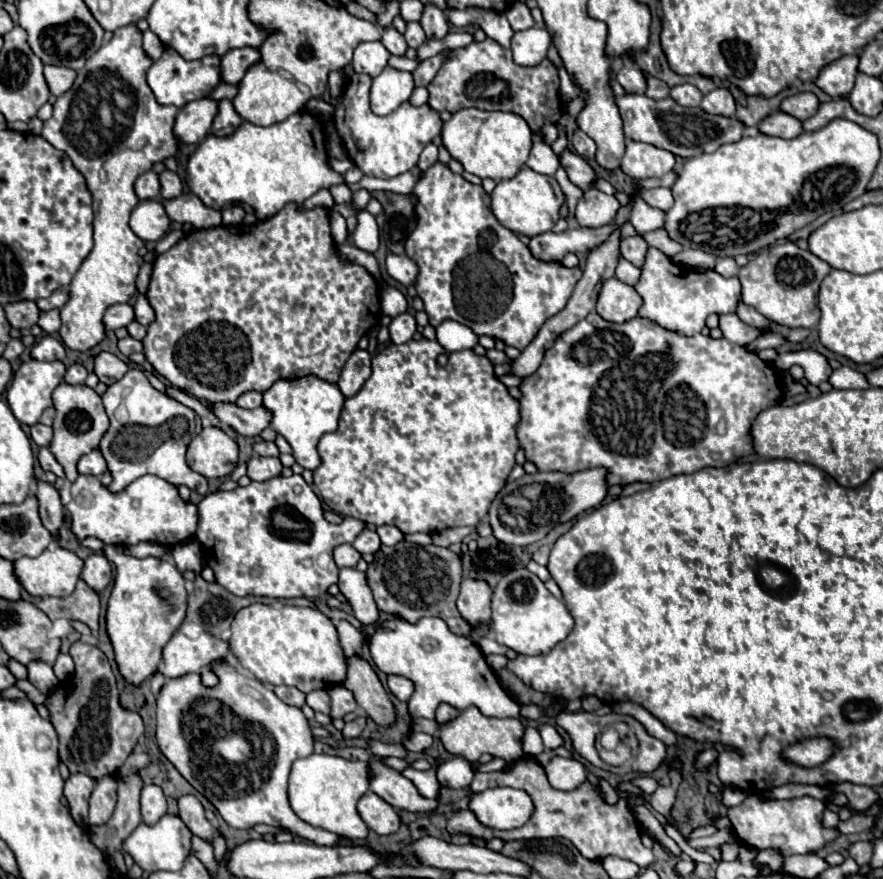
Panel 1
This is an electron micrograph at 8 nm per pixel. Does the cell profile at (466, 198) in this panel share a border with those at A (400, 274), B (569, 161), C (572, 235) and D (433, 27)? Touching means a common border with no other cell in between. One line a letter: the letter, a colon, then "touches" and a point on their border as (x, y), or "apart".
A: touches (415, 265)
B: apart
C: touches (541, 259)
D: apart

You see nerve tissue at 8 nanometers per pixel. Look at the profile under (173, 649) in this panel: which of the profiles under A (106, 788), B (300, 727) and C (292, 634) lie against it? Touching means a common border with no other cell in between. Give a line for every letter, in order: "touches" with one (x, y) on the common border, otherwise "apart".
A: apart
B: touches (200, 675)
C: touches (229, 648)

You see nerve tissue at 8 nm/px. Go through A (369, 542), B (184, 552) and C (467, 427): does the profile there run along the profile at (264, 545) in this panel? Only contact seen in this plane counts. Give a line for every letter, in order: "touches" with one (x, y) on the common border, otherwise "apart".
A: touches (358, 535)
B: touches (201, 550)
C: touches (318, 496)

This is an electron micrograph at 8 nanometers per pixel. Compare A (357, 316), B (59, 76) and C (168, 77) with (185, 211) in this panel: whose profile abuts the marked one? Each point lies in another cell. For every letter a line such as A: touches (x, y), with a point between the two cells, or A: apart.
A: touches (207, 227)
B: apart
C: apart

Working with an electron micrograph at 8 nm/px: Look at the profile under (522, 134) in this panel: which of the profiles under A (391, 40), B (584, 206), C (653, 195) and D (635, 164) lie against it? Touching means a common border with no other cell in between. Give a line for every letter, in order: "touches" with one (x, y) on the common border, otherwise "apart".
A: apart
B: apart
C: apart
D: apart

